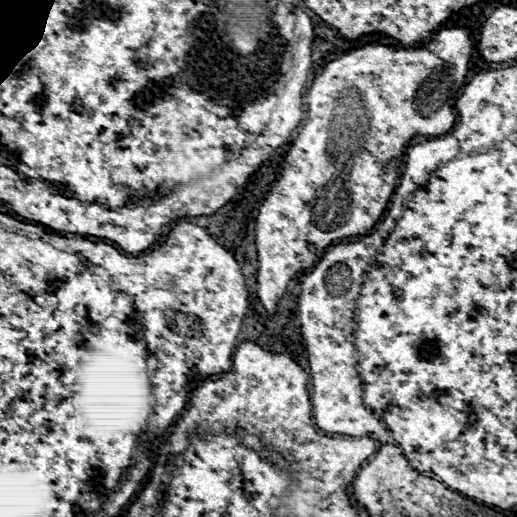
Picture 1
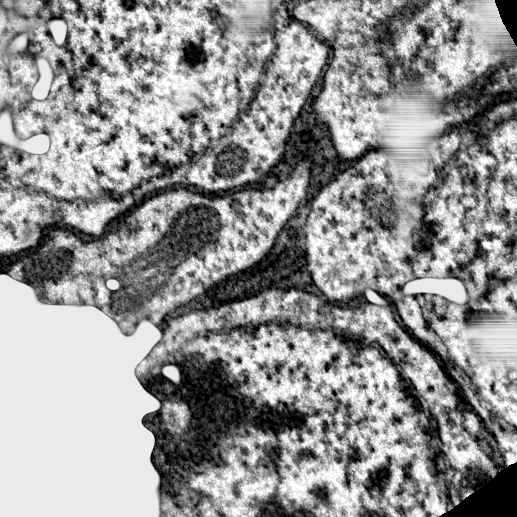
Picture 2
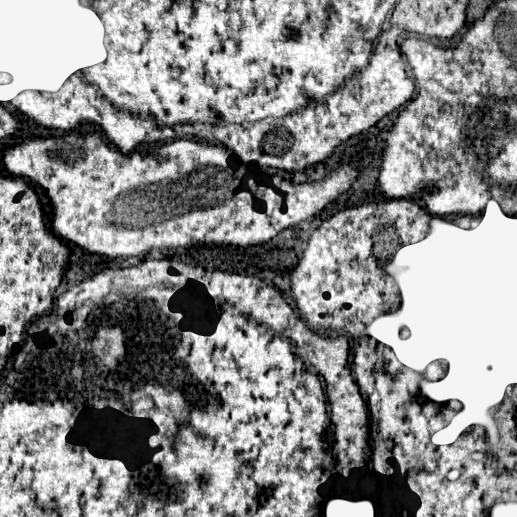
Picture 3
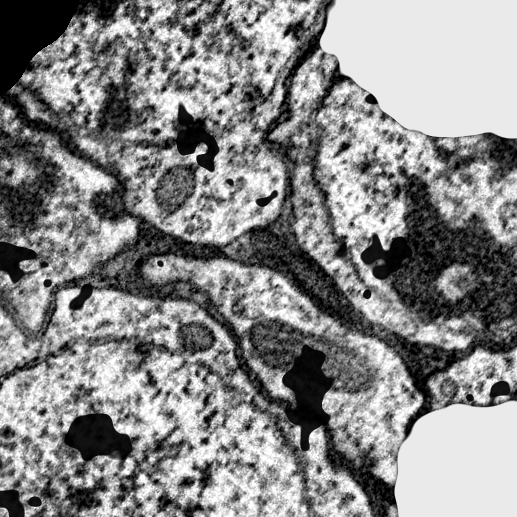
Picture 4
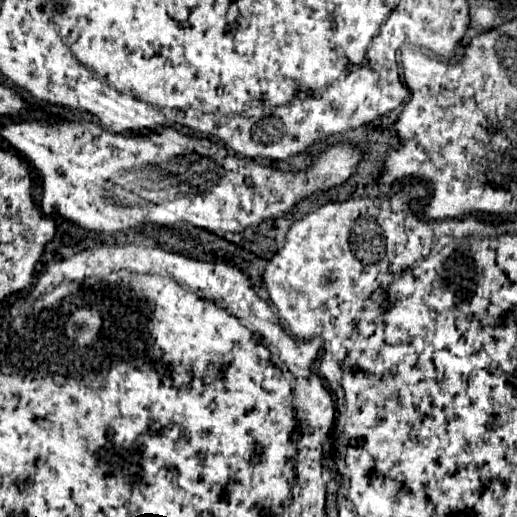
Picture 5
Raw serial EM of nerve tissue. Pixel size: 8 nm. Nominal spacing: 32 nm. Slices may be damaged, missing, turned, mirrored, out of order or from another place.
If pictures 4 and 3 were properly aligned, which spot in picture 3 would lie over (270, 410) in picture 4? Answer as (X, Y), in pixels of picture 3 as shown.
(172, 129)

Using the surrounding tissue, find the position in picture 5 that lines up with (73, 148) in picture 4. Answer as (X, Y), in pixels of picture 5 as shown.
(474, 219)

